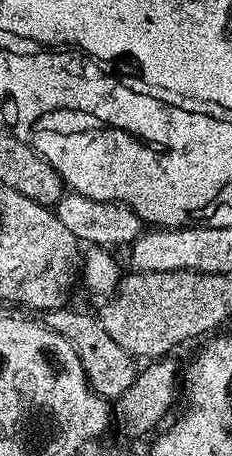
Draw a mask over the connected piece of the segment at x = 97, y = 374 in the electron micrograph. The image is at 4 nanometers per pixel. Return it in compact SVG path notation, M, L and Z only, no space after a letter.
M66 306L47 312L48 327L54 329L54 333L66 337L70 345L74 345L84 366L88 384L92 386L93 391L102 399L115 401L122 393L126 393L126 389L130 389L130 385L134 385L138 374L137 360L129 351L122 349L122 345L118 345L118 341L114 341L110 333L106 333L106 329L102 329L99 318L95 314L87 315L84 311L72 310L71 306Z

